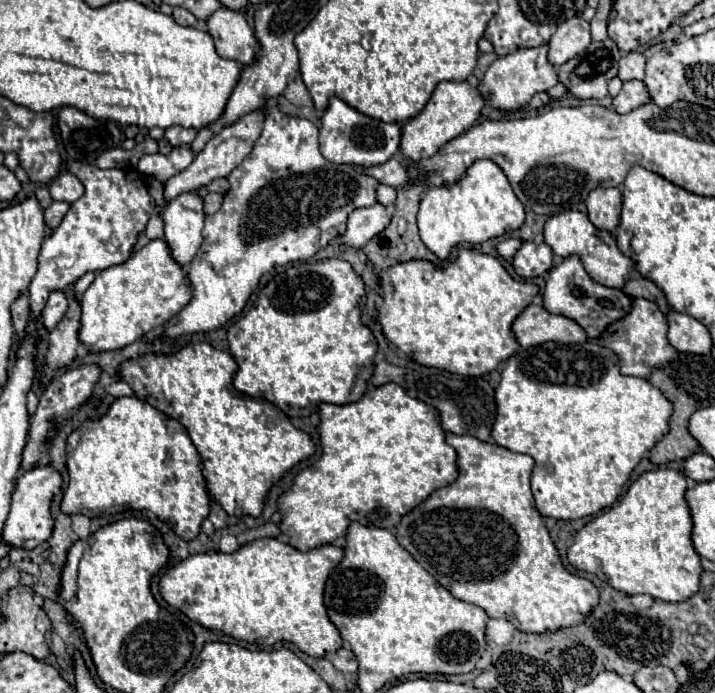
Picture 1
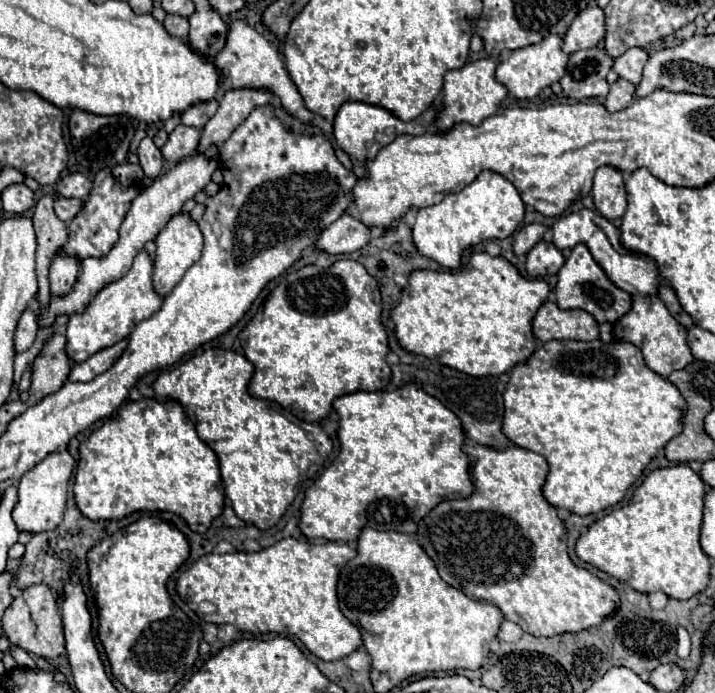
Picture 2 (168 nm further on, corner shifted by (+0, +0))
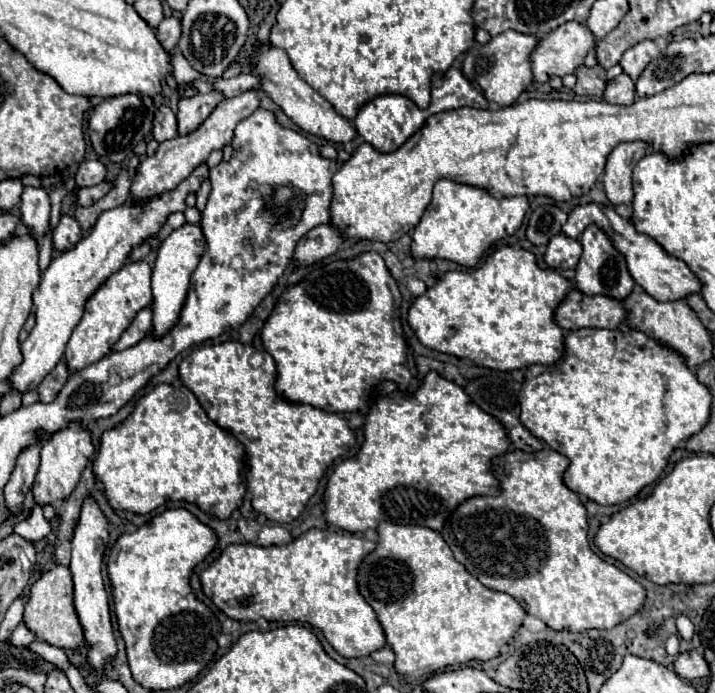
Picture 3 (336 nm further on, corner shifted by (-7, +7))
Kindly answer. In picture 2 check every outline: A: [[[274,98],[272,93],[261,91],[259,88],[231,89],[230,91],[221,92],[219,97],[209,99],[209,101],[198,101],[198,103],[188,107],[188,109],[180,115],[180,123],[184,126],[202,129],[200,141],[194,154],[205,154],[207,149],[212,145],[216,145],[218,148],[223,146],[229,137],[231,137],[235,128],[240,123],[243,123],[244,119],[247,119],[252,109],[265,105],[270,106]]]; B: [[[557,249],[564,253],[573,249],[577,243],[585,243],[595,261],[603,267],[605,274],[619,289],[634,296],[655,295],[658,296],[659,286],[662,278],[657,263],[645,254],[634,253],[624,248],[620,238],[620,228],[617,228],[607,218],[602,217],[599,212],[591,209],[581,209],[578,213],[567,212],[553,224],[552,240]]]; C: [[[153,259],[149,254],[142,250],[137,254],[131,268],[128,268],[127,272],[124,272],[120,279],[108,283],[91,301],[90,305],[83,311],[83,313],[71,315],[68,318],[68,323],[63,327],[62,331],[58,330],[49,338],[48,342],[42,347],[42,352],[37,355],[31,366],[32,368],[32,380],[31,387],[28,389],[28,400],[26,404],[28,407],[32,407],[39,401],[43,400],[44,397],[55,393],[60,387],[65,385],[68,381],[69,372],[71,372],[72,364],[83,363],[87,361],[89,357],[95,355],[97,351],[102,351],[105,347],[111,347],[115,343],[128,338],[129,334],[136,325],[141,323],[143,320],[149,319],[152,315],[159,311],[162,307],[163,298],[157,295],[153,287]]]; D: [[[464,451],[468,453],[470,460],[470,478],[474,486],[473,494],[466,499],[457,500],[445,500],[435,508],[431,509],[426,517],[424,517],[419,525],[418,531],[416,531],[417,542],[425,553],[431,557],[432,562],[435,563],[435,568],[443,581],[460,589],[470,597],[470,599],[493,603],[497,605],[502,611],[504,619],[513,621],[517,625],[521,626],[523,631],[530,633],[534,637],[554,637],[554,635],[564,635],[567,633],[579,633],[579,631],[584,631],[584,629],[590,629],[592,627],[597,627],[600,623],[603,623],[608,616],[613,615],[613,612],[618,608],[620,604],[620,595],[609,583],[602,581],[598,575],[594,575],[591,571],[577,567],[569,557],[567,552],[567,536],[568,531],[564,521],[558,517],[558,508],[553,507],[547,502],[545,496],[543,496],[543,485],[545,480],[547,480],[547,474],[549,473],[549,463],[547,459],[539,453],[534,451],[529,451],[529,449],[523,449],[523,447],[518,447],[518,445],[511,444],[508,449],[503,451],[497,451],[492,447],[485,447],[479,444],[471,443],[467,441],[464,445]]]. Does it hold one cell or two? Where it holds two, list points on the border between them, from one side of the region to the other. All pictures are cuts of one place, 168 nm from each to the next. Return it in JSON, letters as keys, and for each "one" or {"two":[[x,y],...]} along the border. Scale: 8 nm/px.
{"A":{"two":[[219,97],[217,100],[218,107],[214,115],[202,128]]},"B":"one","C":{"two":[[62,330],[65,338],[64,352],[72,363]]},"D":"one"}

